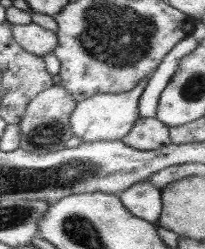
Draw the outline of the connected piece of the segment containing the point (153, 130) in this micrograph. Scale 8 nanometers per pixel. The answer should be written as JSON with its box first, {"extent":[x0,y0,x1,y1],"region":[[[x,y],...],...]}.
{"extent":[122,117,172,151],"region":[[[140,117],[122,143],[139,151],[155,151],[172,143],[169,129],[156,117]]]}

